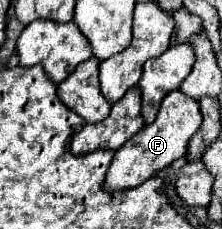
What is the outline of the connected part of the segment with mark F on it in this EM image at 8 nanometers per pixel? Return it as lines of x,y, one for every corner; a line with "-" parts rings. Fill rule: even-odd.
173,90
167,94
161,102
159,114
153,124
143,126
133,138
129,138
113,156
107,176
105,176
105,186
107,190
127,190
143,184
149,180
155,172
161,168
169,166
177,158
181,158
187,152
189,138
199,130
201,126
201,114
199,114
199,104
193,98
187,98
181,90

